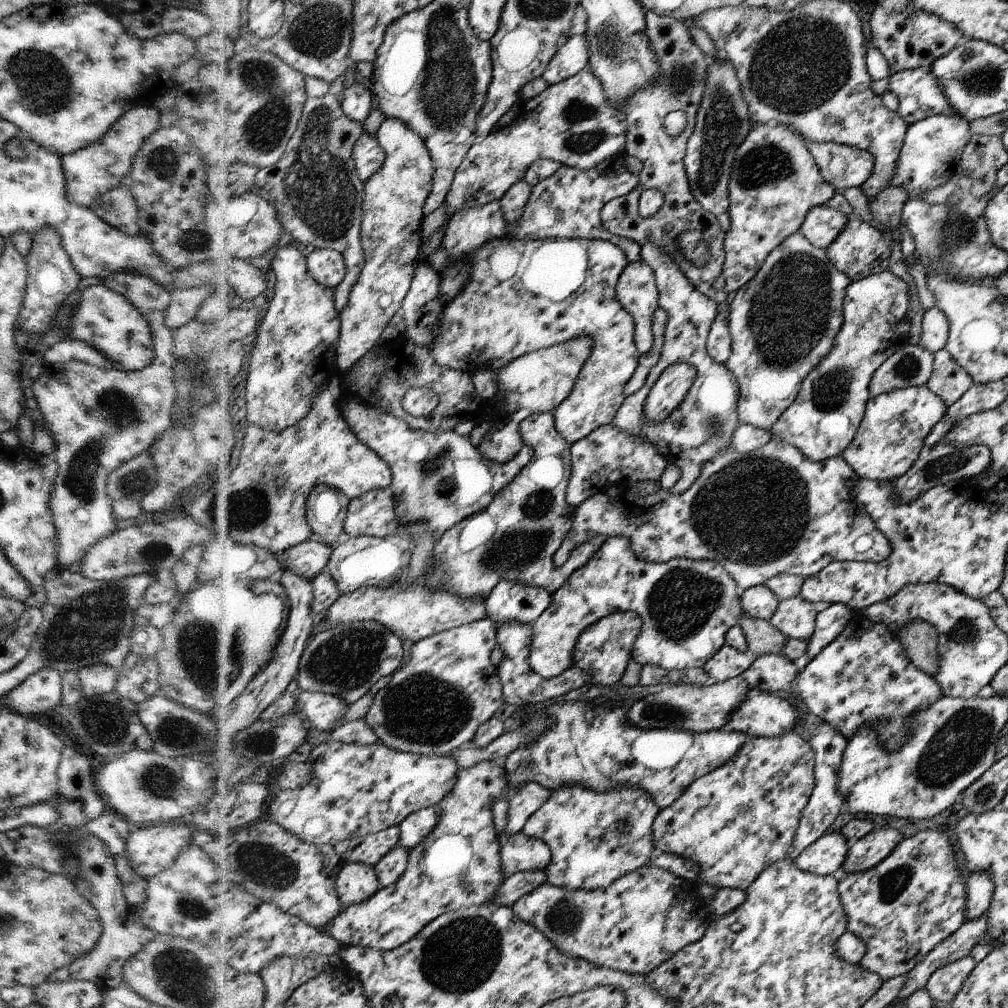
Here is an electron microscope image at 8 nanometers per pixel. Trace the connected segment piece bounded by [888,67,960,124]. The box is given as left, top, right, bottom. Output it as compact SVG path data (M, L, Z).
M919 67L891 73L888 90L899 99L898 113L908 124L931 115L958 115L930 70Z

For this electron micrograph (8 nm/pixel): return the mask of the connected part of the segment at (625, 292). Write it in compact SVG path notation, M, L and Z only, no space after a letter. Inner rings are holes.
M644 261L630 263L616 287L616 298L636 324L635 344L641 353L653 348L653 316L660 309L653 269Z

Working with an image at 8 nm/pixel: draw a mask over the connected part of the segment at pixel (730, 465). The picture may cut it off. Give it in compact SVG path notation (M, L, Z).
M780 438L771 440L771 442L768 442L763 448L748 453L738 453L726 449L704 464L704 470L702 470L698 480L694 482L693 486L687 492L682 492L682 494L672 494L672 492L666 491L665 489L659 489L648 495L640 495L632 490L632 492L626 494L625 498L621 499L606 492L587 497L586 500L576 508L573 516L573 530L569 532L569 538L561 545L554 556L554 560L556 564L560 566L565 564L566 560L569 560L569 557L578 546L589 542L591 539L599 535L608 538L621 535L635 542L636 549L644 554L648 562L666 563L673 559L718 562L724 569L728 570L739 587L740 592L744 592L748 590L748 588L757 585L765 585L770 578L777 575L788 574L801 575L804 578L810 577L811 575L816 575L818 572L821 572L834 561L864 561L866 564L880 563L886 561L891 556L893 552L892 542L890 542L889 538L886 537L880 529L877 529L877 524L874 522L873 518L865 513L865 510L860 512L860 507L850 500L851 493L858 480L860 480L860 478L857 476L857 473L854 472L853 468L843 456L836 456L833 459L814 463L810 461L809 458L806 458L800 450L780 440Z

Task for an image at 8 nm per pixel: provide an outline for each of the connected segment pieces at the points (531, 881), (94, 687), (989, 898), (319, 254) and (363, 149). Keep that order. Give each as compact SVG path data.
M548 870L515 873L504 879L494 892L495 905L512 907L522 896L538 889L548 879Z
M92 665L82 668L79 678L83 696L99 696L115 689L119 672L109 665Z
M978 871L977 875L968 878L966 889L970 894L969 903L966 906L966 913L969 920L980 919L993 903L993 895L996 891L993 877L986 871Z
M317 248L308 258L309 270L320 284L336 290L345 282L348 268L342 252Z
M377 134L374 136L365 135L358 142L355 156L357 170L365 182L382 172L389 158L387 151L380 145Z

